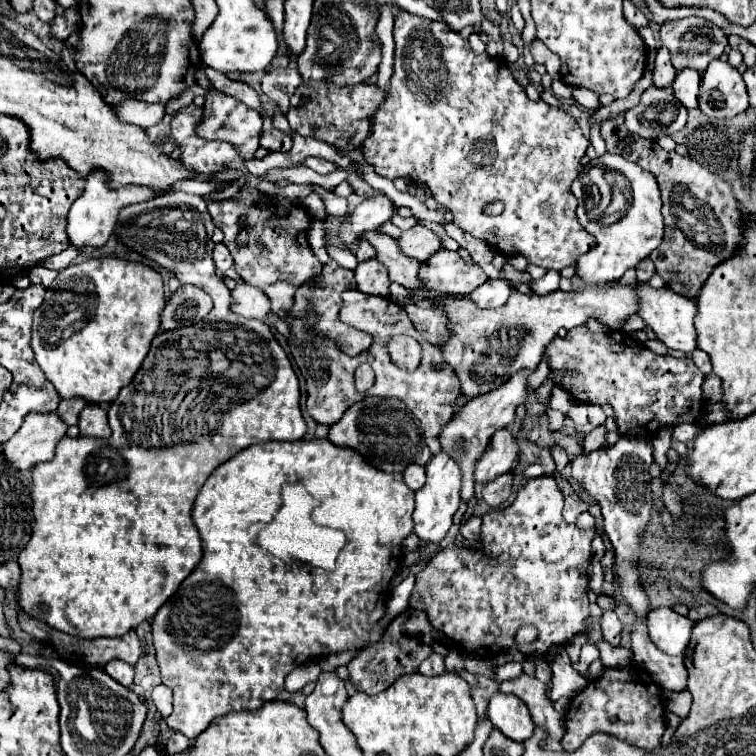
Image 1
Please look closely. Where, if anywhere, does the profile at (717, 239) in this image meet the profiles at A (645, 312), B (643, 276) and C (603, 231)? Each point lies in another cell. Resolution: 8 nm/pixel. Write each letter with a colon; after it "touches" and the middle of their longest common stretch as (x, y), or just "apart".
A: touches (679, 293)
B: touches (653, 264)
C: touches (661, 202)

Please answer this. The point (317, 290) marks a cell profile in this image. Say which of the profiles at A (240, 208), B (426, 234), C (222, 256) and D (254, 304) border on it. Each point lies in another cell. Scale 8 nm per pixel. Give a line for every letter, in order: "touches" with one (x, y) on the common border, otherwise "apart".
A: touches (297, 289)
B: apart
C: apart
D: apart

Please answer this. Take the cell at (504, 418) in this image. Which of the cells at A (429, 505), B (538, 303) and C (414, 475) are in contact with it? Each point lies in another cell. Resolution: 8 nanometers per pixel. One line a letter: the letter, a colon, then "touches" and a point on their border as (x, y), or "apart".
A: touches (460, 469)
B: touches (501, 383)
C: apart

